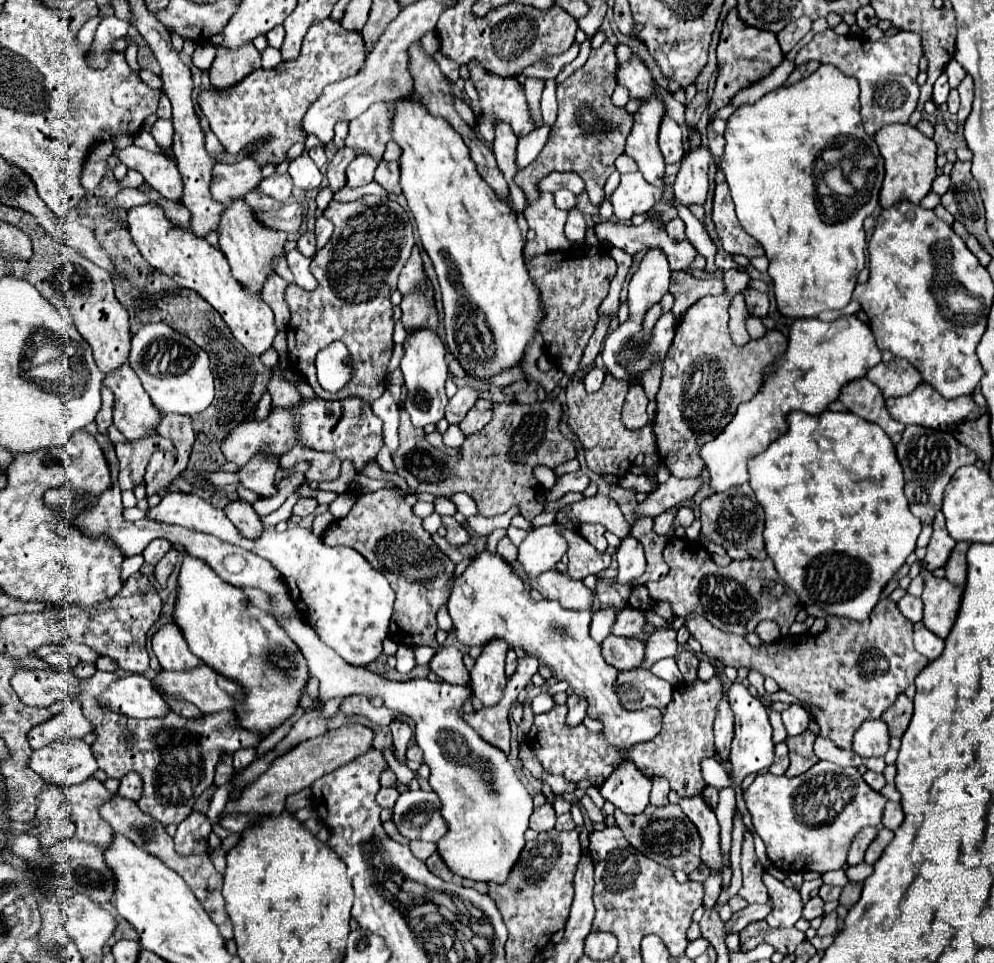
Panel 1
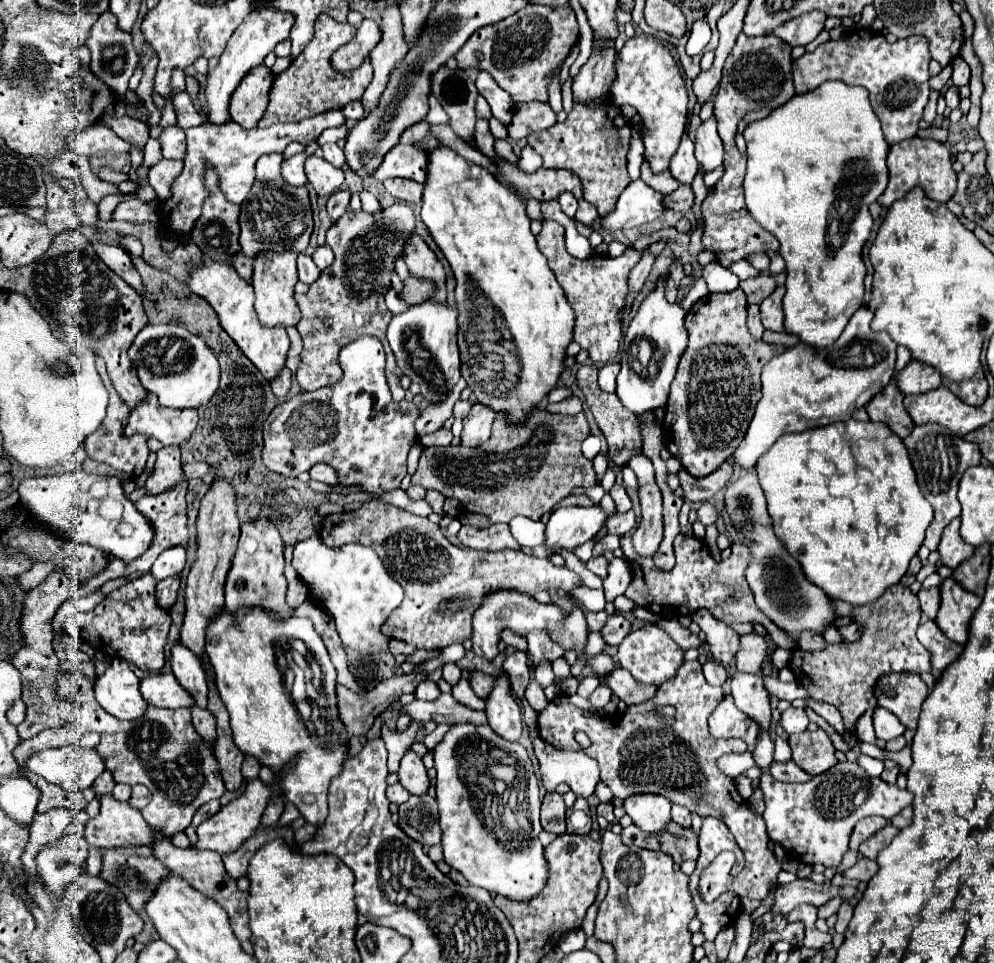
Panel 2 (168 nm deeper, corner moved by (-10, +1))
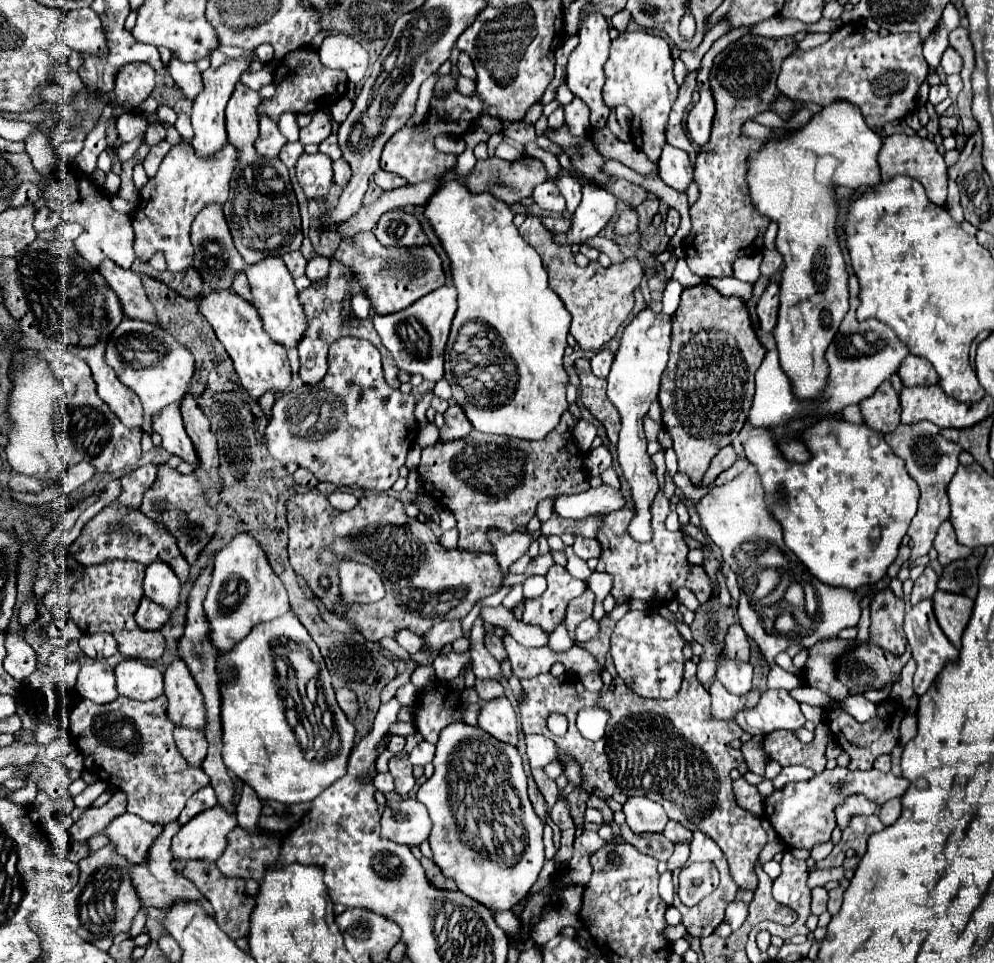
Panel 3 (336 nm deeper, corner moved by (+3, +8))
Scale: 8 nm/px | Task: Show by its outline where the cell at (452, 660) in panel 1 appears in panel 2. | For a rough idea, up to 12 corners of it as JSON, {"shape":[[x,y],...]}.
{"shape":[[478,670],[470,672],[470,684],[482,700],[490,696],[494,678]]}

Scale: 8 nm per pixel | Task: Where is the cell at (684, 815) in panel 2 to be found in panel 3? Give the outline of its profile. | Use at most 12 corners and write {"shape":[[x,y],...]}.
{"shape":[[669,821],[663,835],[669,841],[691,841],[691,831]]}

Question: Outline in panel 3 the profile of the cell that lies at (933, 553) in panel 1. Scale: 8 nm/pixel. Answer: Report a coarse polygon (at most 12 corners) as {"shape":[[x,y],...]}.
{"shape":[[943,521],[933,541],[939,563],[963,559],[973,551],[957,543],[953,525]]}

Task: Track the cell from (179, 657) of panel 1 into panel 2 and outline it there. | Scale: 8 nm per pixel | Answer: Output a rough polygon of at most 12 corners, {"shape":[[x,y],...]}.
{"shape":[[182,644],[172,648],[172,672],[206,708],[208,686],[200,658]]}

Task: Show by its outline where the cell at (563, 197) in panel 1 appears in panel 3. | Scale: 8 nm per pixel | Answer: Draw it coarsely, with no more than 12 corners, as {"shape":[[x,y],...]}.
{"shape":[[551,181],[537,185],[533,199],[543,211],[565,211],[563,195]]}

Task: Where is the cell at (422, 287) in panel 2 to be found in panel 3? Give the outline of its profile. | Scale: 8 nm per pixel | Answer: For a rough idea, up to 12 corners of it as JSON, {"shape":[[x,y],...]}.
{"shape":[[373,233],[335,257],[361,277],[377,313],[445,283],[431,247],[383,247]]}

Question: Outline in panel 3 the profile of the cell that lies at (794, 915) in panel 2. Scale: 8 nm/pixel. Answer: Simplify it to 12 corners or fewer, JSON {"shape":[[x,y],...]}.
{"shape":[[785,851],[773,897],[797,913],[793,929],[809,935],[805,921],[811,889],[806,860]]}

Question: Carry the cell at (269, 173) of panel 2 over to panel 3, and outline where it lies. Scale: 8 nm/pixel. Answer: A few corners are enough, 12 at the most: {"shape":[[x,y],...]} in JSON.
{"shape":[[263,117],[255,149],[259,155],[277,157],[285,145],[275,121]]}

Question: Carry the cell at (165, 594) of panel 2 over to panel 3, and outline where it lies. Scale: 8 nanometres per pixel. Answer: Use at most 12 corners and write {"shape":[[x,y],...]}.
{"shape":[[143,597],[135,617],[141,629],[159,629],[169,619],[161,605]]}

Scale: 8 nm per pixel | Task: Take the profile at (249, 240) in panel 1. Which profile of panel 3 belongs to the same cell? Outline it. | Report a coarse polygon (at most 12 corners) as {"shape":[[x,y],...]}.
{"shape":[[281,257],[249,265],[263,331],[297,347],[303,307]]}

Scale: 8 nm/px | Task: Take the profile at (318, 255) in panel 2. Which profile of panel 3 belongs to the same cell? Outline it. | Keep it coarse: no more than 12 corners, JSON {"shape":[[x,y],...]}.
{"shape":[[315,255],[307,263],[307,277],[321,281],[327,277],[329,259]]}

